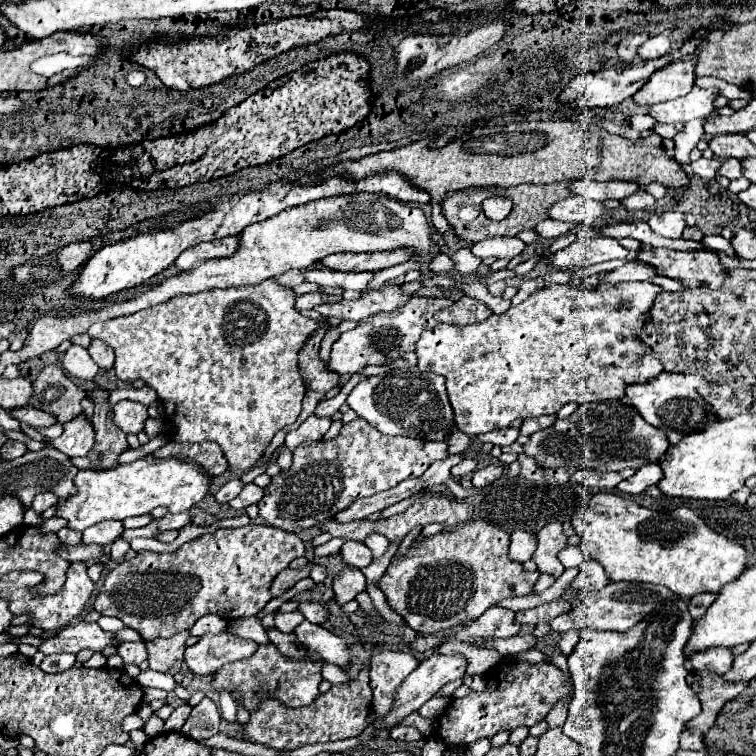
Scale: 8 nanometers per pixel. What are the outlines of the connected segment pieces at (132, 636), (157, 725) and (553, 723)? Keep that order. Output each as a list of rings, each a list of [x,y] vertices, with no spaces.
[[[124,628],[114,633],[117,645],[130,641],[142,641],[141,636],[131,628]]]
[[[153,713],[145,723],[143,730],[149,737],[154,738],[164,732],[164,722]]]
[[[562,700],[560,704],[556,704],[556,708],[546,716],[546,722],[548,722],[548,728],[558,728],[566,722],[566,710],[568,710],[568,702],[570,700]]]

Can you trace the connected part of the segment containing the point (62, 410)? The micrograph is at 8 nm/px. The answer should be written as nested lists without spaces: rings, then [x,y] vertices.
[[[60,366],[44,368],[32,382],[32,388],[34,394],[30,398],[30,406],[54,414],[60,424],[74,420],[82,412],[80,400],[86,392],[82,392]]]

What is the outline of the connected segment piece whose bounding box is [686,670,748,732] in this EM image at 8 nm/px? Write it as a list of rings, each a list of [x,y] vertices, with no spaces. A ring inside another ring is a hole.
[[[692,670],[688,674],[688,686],[698,694],[702,712],[696,718],[692,718],[686,724],[686,728],[696,728],[700,732],[708,732],[712,728],[720,708],[728,700],[734,700],[748,684],[728,684],[726,680],[722,680],[720,674]]]

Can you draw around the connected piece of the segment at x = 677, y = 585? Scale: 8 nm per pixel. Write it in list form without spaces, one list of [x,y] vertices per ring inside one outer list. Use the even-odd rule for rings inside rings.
[[[612,492],[594,494],[574,512],[570,526],[580,536],[578,548],[584,556],[600,562],[612,582],[662,584],[682,598],[692,598],[700,592],[720,592],[724,584],[744,572],[748,560],[744,546],[714,532],[692,510],[658,512]]]

